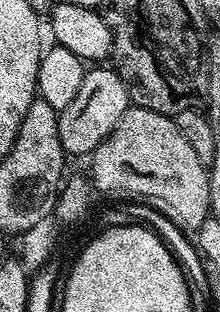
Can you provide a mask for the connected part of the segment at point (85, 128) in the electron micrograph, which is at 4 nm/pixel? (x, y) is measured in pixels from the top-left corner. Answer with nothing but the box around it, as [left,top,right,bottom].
[59,67,131,158]

